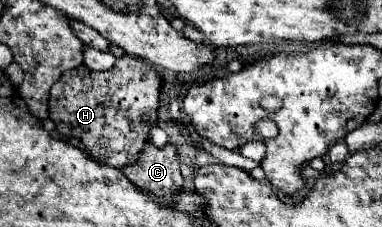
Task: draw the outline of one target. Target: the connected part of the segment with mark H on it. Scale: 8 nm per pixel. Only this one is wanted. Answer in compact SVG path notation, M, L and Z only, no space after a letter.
M124 55L116 59L114 67L108 71L92 71L86 65L74 67L52 85L50 91L50 119L56 123L56 131L62 137L78 137L90 155L110 167L122 169L124 165L134 165L150 139L150 129L158 123L162 75L152 65L142 63L136 57Z

